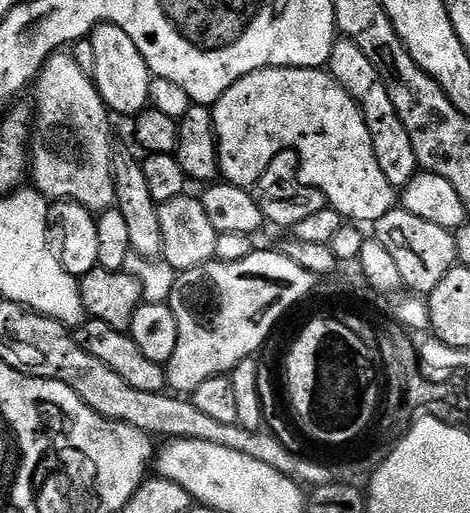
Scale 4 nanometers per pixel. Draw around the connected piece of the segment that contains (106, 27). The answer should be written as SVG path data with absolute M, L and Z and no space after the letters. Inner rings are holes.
M99 22L93 26L90 40L94 47L94 82L108 106L109 112L120 115L139 116L149 106L148 94L152 91L153 76L148 70L138 45L118 25Z

